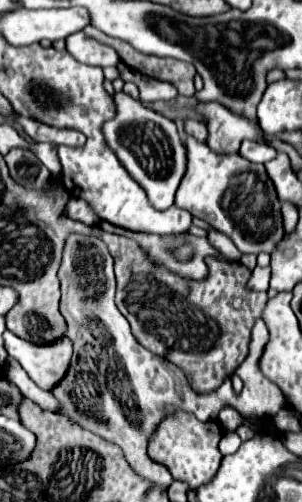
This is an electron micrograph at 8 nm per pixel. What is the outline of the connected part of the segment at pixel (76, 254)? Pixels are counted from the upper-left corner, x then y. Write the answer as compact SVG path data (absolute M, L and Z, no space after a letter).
M70 233L64 241L58 279L62 289L60 313L68 325L64 335L74 343L72 367L68 369L66 379L62 379L60 387L54 391L54 397L62 403L60 413L68 415L84 429L104 437L106 441L116 443L124 451L130 467L140 477L146 477L158 485L170 485L174 481L166 467L154 463L146 455L148 437L166 417L164 405L196 413L200 421L216 419L222 405L232 405L244 417L258 419L276 415L286 405L278 387L270 385L268 391L268 379L260 373L259 360L270 337L262 318L256 321L251 332L249 355L244 361L246 383L242 393L238 397L234 395L228 377L216 391L198 393L192 389L180 367L150 353L134 339L126 317L114 305L112 257L108 255L102 239Z

